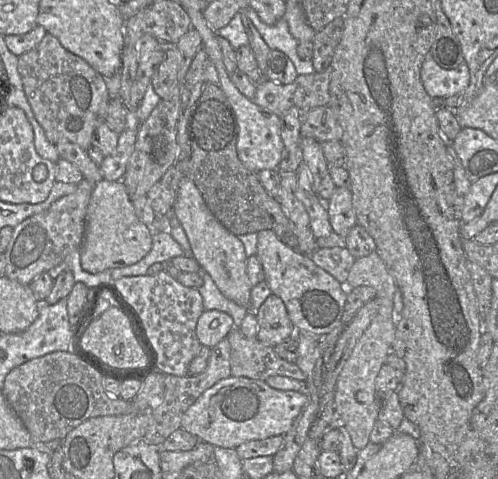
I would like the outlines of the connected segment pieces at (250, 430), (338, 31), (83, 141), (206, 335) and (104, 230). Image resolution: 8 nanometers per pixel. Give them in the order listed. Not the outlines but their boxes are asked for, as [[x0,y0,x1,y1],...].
[[181,375,307,449],[311,17,343,73],[17,32,110,151],[196,310,234,348],[80,178,153,274]]

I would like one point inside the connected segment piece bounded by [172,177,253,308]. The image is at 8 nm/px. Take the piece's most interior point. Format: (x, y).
(221, 254)

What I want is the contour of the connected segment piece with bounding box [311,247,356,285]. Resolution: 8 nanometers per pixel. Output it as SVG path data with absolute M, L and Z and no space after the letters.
M334 247L318 248L311 255L311 260L338 282L345 285L349 271L356 259L347 248Z

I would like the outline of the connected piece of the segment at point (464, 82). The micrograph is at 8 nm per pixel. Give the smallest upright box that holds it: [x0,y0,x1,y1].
[420,53,470,98]

